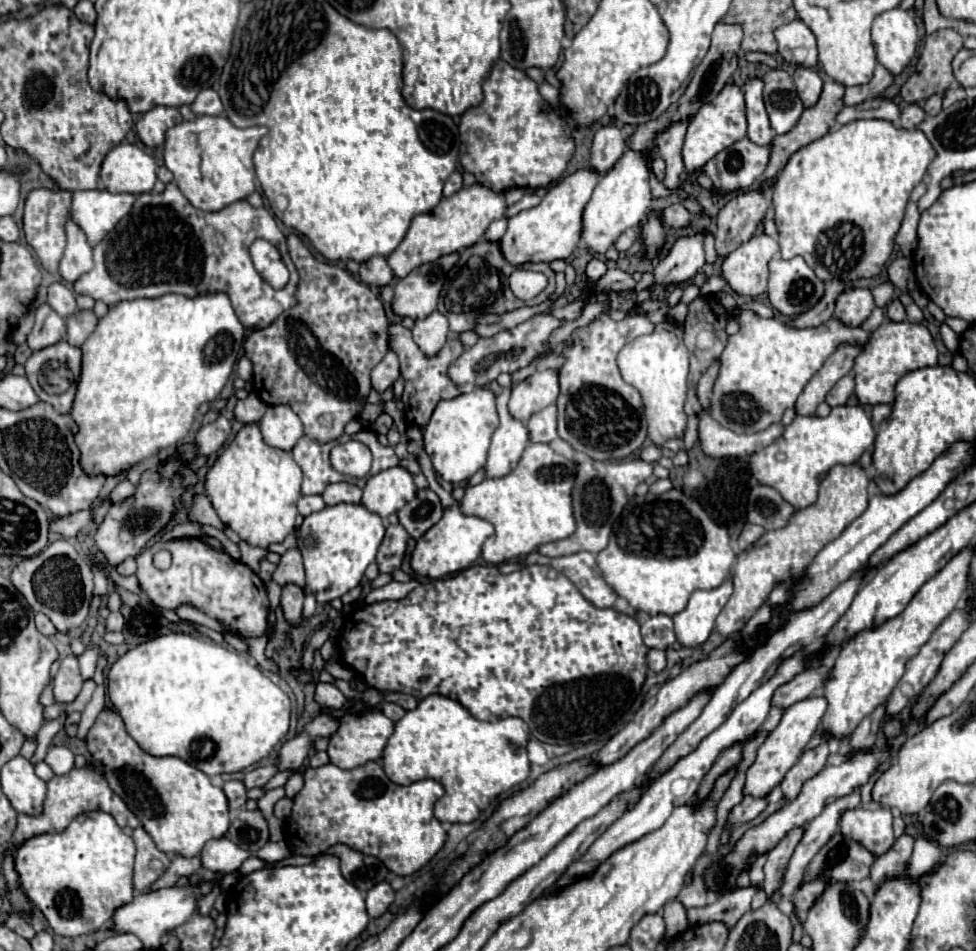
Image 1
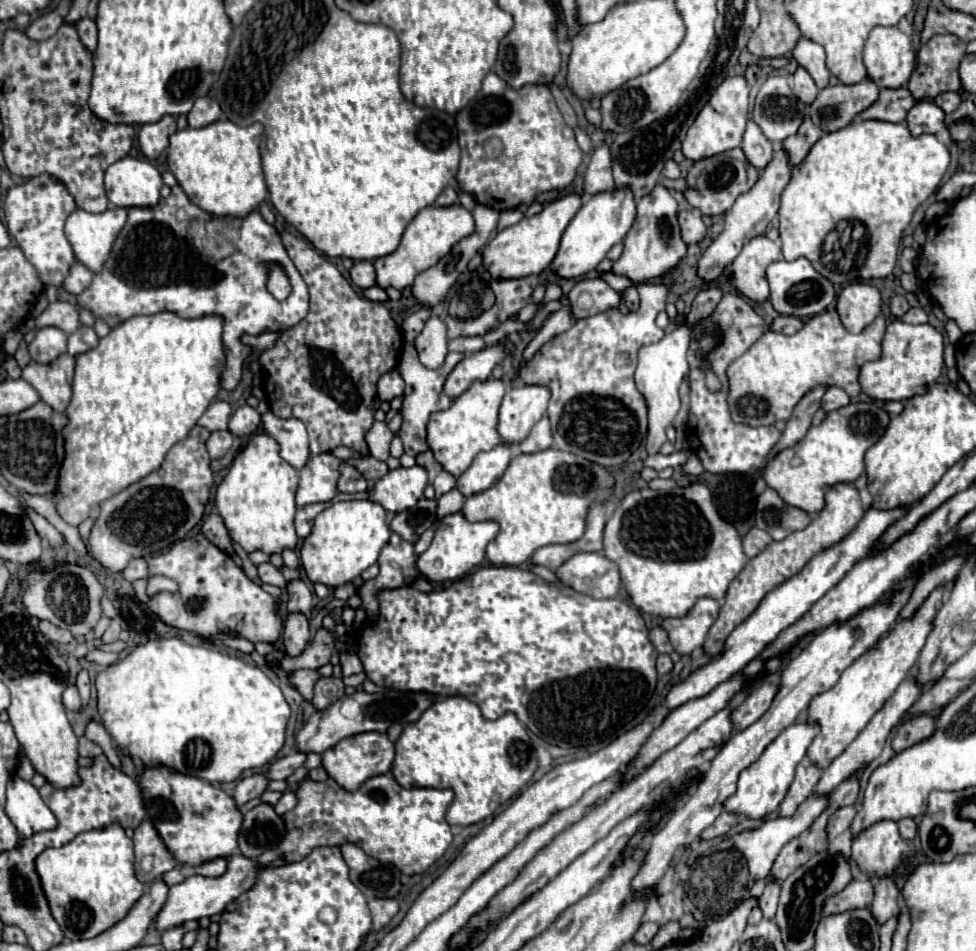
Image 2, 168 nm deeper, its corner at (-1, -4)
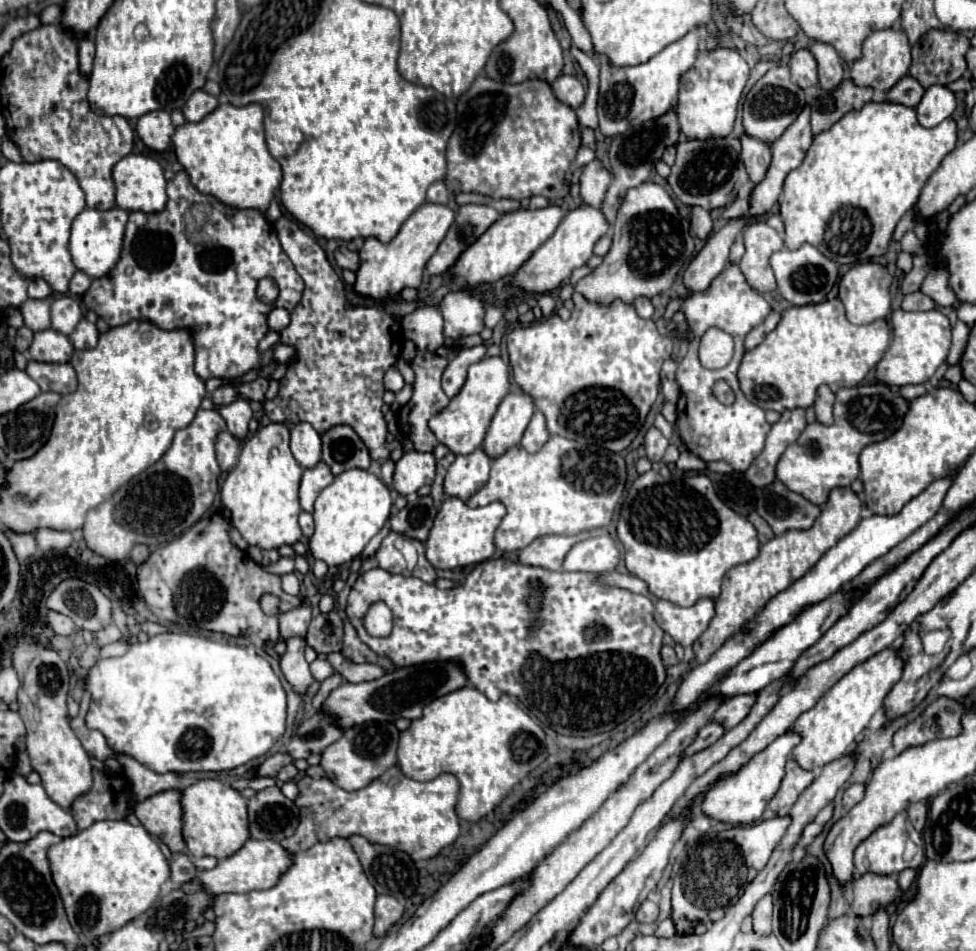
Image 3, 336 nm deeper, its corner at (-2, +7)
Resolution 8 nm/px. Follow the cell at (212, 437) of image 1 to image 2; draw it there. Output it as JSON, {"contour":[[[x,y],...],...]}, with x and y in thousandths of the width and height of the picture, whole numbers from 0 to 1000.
{"contour":[[[218,453],[216,460],[212,462],[212,474],[216,483],[226,483],[239,466],[239,457],[235,453]]]}

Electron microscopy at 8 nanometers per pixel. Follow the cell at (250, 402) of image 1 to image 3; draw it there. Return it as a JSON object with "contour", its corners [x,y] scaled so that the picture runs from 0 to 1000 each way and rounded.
{"contour":[[[213,419],[207,423],[207,429],[221,429],[227,440],[232,442],[234,454],[238,458],[242,458],[244,463],[248,463],[254,456],[254,444],[258,440],[258,429],[254,425],[252,419],[244,419],[242,423],[234,425],[234,427],[219,427]]]}

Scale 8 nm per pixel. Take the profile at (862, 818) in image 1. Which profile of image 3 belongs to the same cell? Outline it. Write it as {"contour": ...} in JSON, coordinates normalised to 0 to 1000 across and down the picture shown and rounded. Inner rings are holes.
{"contour":[[[928,854],[918,856],[918,858],[914,860],[914,864],[898,871],[887,883],[883,883],[881,890],[879,890],[877,896],[875,896],[875,909],[877,909],[877,913],[879,913],[881,917],[898,917],[898,919],[918,919],[918,917],[924,917],[924,915],[928,915],[928,913],[941,913],[941,911],[945,909],[945,881],[943,881],[943,877],[934,871]],[[930,883],[934,883],[934,885],[943,892],[943,896],[936,898],[936,902],[928,906],[924,900],[926,900],[926,894],[928,894],[928,885],[930,885]]]}

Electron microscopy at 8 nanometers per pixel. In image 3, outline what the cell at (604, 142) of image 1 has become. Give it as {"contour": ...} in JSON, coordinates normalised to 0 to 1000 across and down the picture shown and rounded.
{"contour":[[[609,166],[605,172],[600,172],[596,179],[596,187],[594,187],[594,206],[598,215],[615,219],[625,189],[627,189],[627,183],[617,172],[617,168]]]}

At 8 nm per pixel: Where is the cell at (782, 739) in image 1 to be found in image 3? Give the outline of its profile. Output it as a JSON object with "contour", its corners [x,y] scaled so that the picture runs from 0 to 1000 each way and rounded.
{"contour":[[[805,768],[801,774],[797,774],[793,780],[789,780],[781,791],[770,795],[768,801],[764,801],[756,812],[740,818],[721,839],[719,854],[725,856],[732,862],[748,864],[748,866],[768,866],[781,860],[783,850],[791,841],[791,837],[797,833],[801,818],[803,818],[803,805],[807,797],[811,795],[811,789],[820,782],[822,774],[814,768]]]}

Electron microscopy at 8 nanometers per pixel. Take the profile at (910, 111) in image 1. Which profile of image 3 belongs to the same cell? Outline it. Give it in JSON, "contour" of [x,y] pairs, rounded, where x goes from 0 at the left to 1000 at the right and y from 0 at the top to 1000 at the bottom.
{"contour":[[[955,90],[947,97],[943,109],[939,111],[941,128],[947,135],[957,135],[965,126],[973,124],[975,118],[980,116],[980,103],[969,90]]]}

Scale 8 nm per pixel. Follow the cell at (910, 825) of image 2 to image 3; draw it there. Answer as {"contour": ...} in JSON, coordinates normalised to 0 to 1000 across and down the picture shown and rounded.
{"contour":[[[939,843],[939,845],[932,845],[930,848],[930,860],[932,860],[932,864],[934,864],[934,869],[943,875],[945,871],[947,871],[947,866],[949,866],[949,845],[947,843]]]}

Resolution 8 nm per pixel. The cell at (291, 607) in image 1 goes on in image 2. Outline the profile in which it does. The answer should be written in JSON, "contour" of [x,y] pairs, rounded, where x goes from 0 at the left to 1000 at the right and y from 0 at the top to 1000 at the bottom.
{"contour":[[[296,647],[290,661],[292,687],[296,691],[304,691],[317,676],[317,653],[310,647]]]}

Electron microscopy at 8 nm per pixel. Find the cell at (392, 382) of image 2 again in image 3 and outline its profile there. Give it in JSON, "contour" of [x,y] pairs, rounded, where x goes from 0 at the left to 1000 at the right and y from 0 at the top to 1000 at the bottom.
{"contour":[[[402,385],[402,387],[393,393],[393,408],[395,408],[395,410],[402,410],[402,412],[408,412],[408,410],[412,410],[412,406],[414,406],[412,393],[408,391],[406,385]]]}

